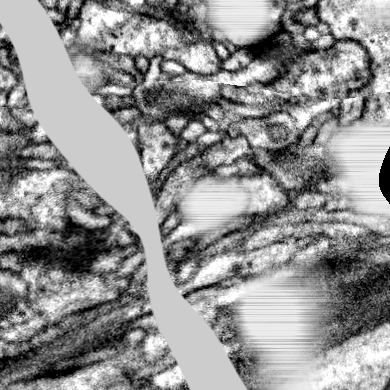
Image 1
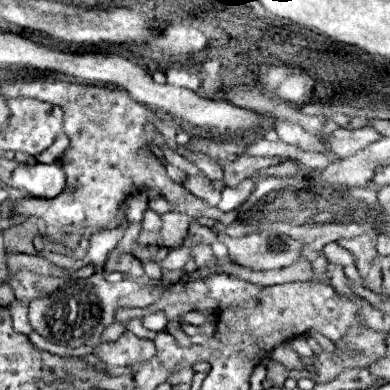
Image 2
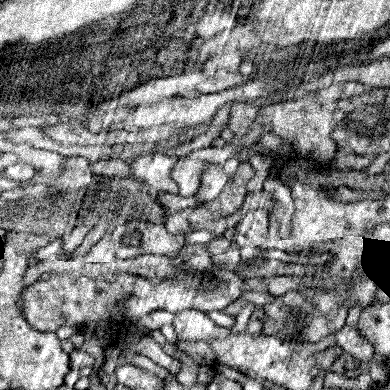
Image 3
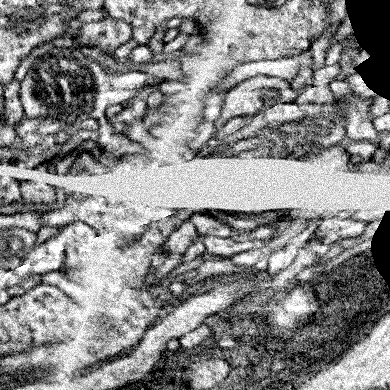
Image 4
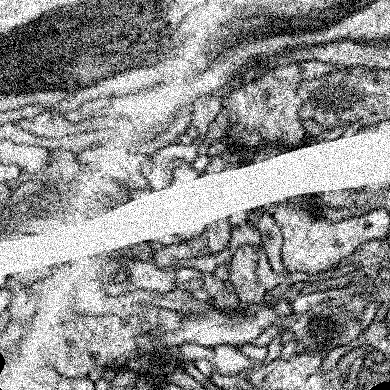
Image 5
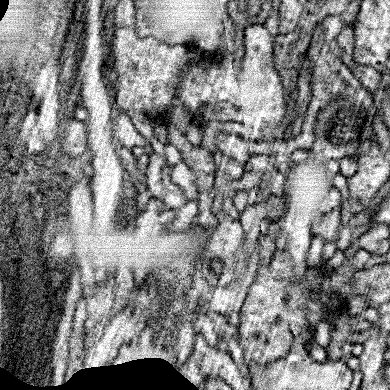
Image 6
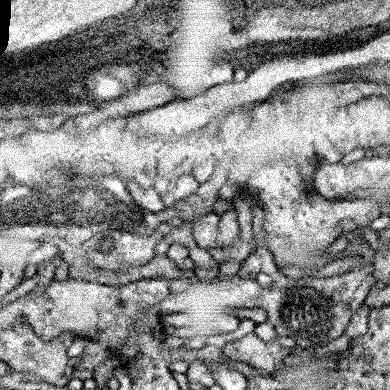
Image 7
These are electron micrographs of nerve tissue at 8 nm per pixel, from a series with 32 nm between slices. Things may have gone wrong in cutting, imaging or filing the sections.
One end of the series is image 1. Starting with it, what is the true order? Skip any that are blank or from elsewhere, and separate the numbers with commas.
1, 3, 5, 6, 7, 2, 4

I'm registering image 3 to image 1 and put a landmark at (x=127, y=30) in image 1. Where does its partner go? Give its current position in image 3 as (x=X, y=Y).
(x=265, y=360)

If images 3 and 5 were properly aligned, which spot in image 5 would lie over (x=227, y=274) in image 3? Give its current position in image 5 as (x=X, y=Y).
(x=254, y=306)

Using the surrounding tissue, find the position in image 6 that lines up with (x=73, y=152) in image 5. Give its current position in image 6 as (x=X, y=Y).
(x=130, y=288)

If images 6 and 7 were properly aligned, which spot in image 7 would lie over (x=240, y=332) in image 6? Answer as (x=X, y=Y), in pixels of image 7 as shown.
(x=49, y=283)

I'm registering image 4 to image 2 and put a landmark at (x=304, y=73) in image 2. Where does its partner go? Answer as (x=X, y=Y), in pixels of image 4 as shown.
(x=312, y=316)

